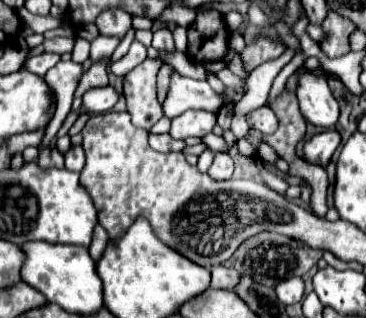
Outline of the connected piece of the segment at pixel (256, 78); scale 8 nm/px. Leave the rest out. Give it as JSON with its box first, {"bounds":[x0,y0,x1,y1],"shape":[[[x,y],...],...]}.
{"bounds":[235,50,293,114],"shape":[[[285,50],[277,60],[265,62],[261,66],[257,66],[251,76],[249,76],[249,92],[235,104],[235,112],[237,114],[249,114],[251,110],[259,108],[265,104],[265,98],[269,96],[269,88],[271,82],[275,80],[275,76],[279,74],[279,70],[293,58],[293,50]]]}

